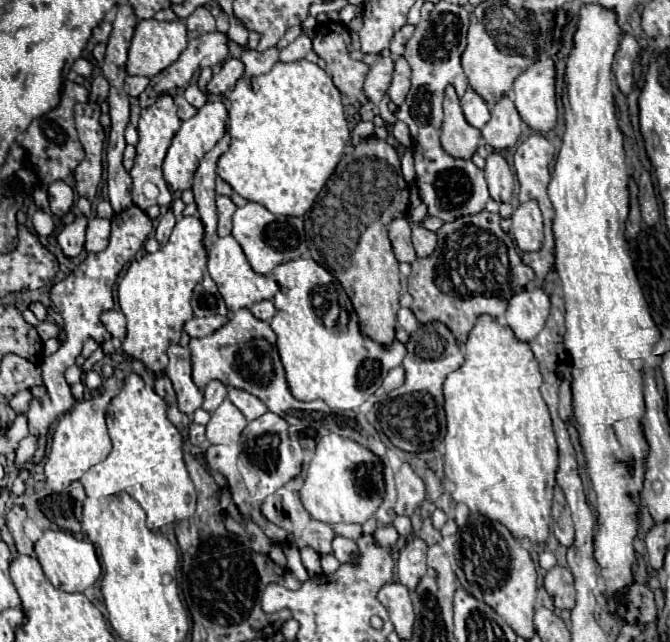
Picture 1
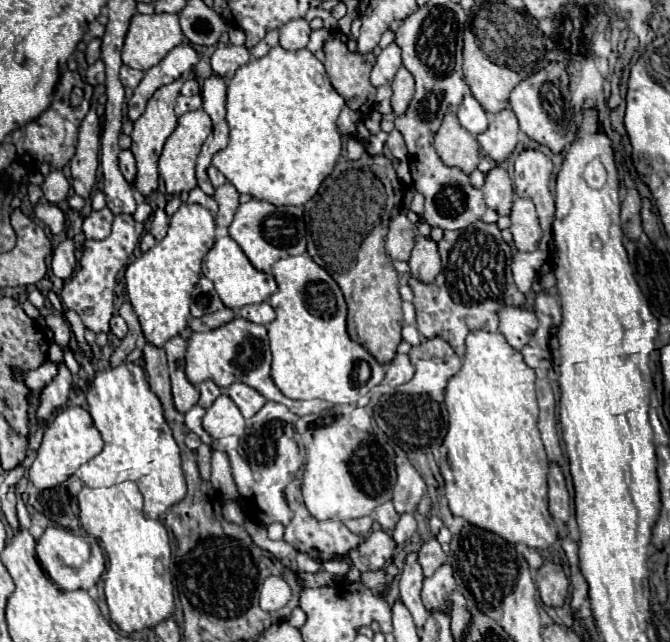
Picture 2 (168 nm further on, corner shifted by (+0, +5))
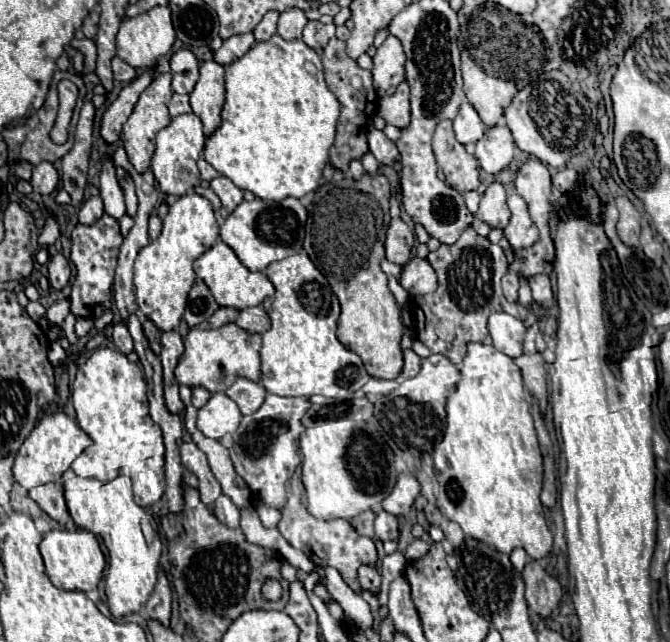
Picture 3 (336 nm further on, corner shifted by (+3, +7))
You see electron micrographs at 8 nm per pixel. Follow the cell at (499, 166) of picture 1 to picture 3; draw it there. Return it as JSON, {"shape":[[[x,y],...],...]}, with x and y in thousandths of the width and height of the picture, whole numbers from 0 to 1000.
{"shape":[[[736,283],[727,290],[715,327],[712,327],[712,340],[724,349],[730,349],[733,355],[754,355],[760,349],[760,324],[757,324],[757,305],[754,305],[754,293],[748,283]]]}

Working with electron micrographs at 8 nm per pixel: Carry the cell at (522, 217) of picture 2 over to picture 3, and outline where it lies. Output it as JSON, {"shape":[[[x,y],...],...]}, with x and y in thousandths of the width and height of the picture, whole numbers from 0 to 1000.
{"shape":[[[763,302],[757,308],[757,318],[763,327],[763,343],[760,343],[760,352],[754,355],[754,371],[760,374],[763,386],[781,389],[796,383],[804,374],[804,358],[787,330],[784,312],[775,302]]]}

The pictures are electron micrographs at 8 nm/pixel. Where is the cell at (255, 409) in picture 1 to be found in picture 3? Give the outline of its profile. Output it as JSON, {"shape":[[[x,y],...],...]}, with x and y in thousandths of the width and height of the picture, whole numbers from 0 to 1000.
{"shape":[[[354,589],[348,601],[339,607],[339,617],[357,632],[360,645],[378,645],[387,639],[387,632],[396,623],[396,604],[387,595],[369,592],[369,589]]]}

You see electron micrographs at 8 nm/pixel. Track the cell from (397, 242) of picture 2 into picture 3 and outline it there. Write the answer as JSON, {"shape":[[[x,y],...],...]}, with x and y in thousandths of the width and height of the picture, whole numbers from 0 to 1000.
{"shape":[[[587,340],[575,374],[578,405],[596,414],[604,414],[613,405],[616,380],[619,380],[619,364],[613,361],[613,355],[599,340]]]}

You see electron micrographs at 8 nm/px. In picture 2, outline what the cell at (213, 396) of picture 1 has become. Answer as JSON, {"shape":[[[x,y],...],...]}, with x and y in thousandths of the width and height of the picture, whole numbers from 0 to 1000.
{"shape":[[[316,592],[301,595],[301,598],[296,601],[296,607],[299,607],[299,623],[296,623],[296,629],[299,629],[301,636],[313,636],[313,632],[319,629],[319,623],[331,614],[328,604],[325,604]]]}

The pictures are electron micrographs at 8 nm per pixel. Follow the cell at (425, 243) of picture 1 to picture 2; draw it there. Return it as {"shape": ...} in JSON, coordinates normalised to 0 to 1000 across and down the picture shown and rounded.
{"shape":[[[624,364],[609,411],[615,417],[615,430],[621,430],[630,439],[648,439],[648,433],[654,430],[654,424],[660,417],[654,380],[645,371]]]}

